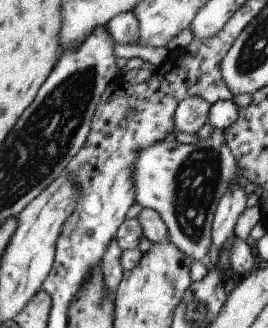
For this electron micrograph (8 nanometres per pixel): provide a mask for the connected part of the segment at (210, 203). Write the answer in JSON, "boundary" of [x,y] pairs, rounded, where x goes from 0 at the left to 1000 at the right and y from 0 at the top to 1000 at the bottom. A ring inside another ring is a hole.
{"boundary":[[[802,396],[776,424],[690,442],[649,418],[586,430],[563,445],[519,457],[489,503],[500,543],[500,619],[530,634],[560,634],[593,649],[634,716],[634,735],[672,765],[728,793],[765,796],[791,732],[791,677],[810,625],[832,595],[896,546],[888,500],[847,445],[836,399]]]}

